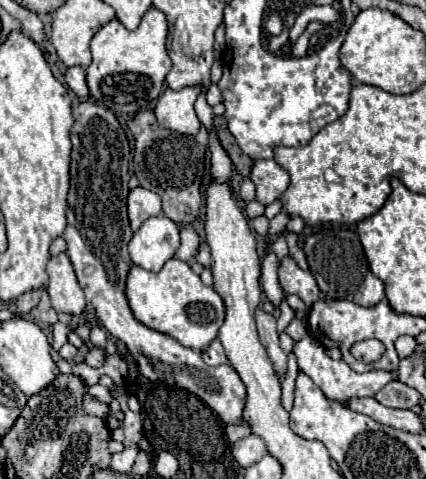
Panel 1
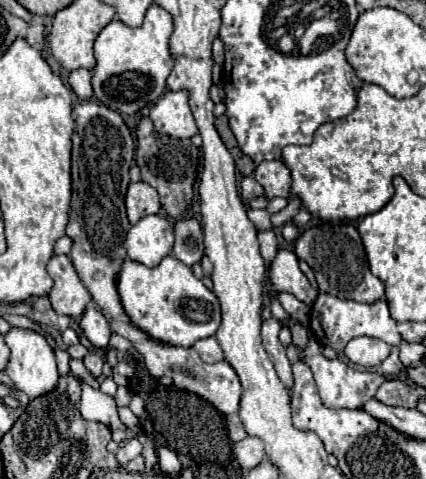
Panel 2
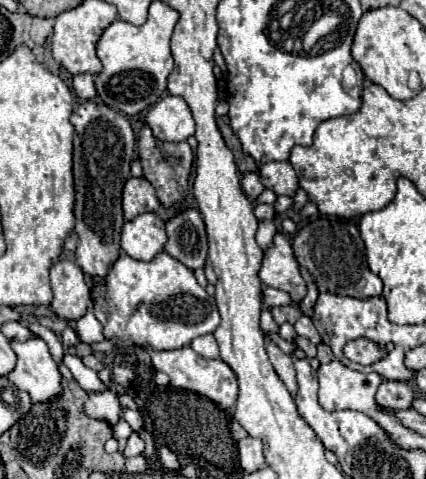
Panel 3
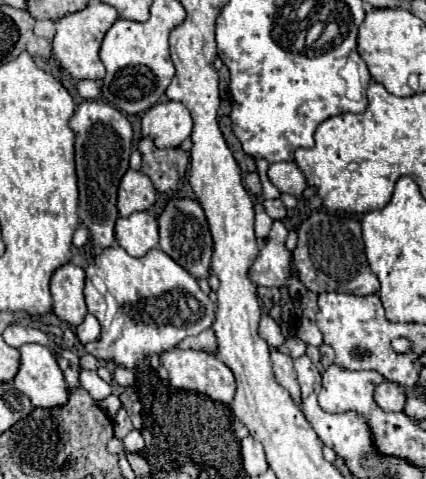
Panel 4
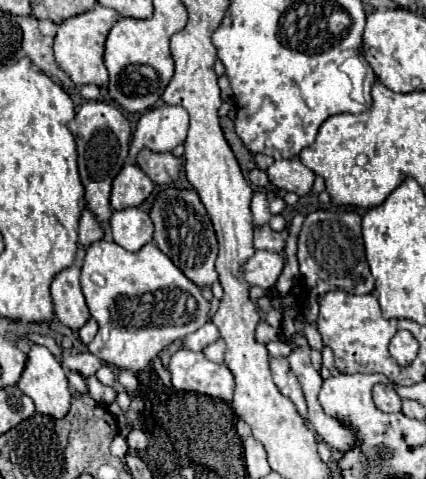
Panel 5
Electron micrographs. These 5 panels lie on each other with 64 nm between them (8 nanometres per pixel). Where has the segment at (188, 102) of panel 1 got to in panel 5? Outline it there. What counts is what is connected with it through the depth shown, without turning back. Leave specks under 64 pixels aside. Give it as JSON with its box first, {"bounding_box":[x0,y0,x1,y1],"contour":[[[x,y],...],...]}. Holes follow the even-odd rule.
{"bounding_box":[132,104,188,152],"contour":[[[162,104],[152,108],[140,116],[132,148],[150,148],[154,152],[174,150],[186,140],[188,124],[188,112],[184,112],[180,106]]]}

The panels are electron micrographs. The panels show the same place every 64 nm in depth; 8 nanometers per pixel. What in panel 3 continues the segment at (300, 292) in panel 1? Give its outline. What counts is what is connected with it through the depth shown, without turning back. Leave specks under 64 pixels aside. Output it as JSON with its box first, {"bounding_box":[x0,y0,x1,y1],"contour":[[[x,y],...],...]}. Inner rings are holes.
{"bounding_box":[258,232,308,302],"contour":[[[280,232],[274,238],[274,246],[264,252],[264,262],[258,276],[262,284],[288,292],[296,302],[302,302],[308,292],[306,282],[300,276],[300,270],[292,252],[292,244],[288,236]]]}

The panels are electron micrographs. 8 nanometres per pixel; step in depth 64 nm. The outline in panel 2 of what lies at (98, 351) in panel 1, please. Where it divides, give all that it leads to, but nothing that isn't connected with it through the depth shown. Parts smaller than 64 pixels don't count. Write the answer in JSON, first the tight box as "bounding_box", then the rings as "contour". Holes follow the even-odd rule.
{"bounding_box":[84,352,104,376],"contour":[[[88,352],[88,354],[84,356],[84,364],[86,364],[86,368],[88,368],[94,376],[100,376],[100,374],[102,374],[102,362],[104,362],[104,358],[102,358],[100,352]]]}

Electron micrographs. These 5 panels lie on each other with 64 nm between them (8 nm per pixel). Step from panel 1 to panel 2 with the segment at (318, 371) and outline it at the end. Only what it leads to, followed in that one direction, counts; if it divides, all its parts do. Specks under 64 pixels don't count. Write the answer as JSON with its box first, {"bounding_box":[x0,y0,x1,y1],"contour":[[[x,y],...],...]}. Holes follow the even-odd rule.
{"bounding_box":[300,338,386,408],"contour":[[[314,338],[308,340],[308,344],[306,344],[304,350],[300,350],[300,360],[304,364],[308,364],[308,368],[312,370],[314,382],[316,382],[318,392],[320,392],[320,398],[330,408],[362,408],[362,404],[376,394],[376,388],[380,388],[380,384],[386,382],[386,378],[382,374],[352,370],[350,366],[346,366],[338,358],[336,360],[328,360],[320,352],[320,344]]]}

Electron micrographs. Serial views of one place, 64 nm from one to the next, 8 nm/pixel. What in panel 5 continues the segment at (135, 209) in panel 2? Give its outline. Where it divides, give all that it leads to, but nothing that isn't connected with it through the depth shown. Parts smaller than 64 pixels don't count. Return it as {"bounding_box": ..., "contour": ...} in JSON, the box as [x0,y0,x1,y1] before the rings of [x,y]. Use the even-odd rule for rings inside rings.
{"bounding_box":[110,164,154,210],"contour":[[[124,164],[122,172],[114,180],[110,204],[114,210],[140,206],[152,194],[152,190],[154,190],[152,180],[138,166]]]}

